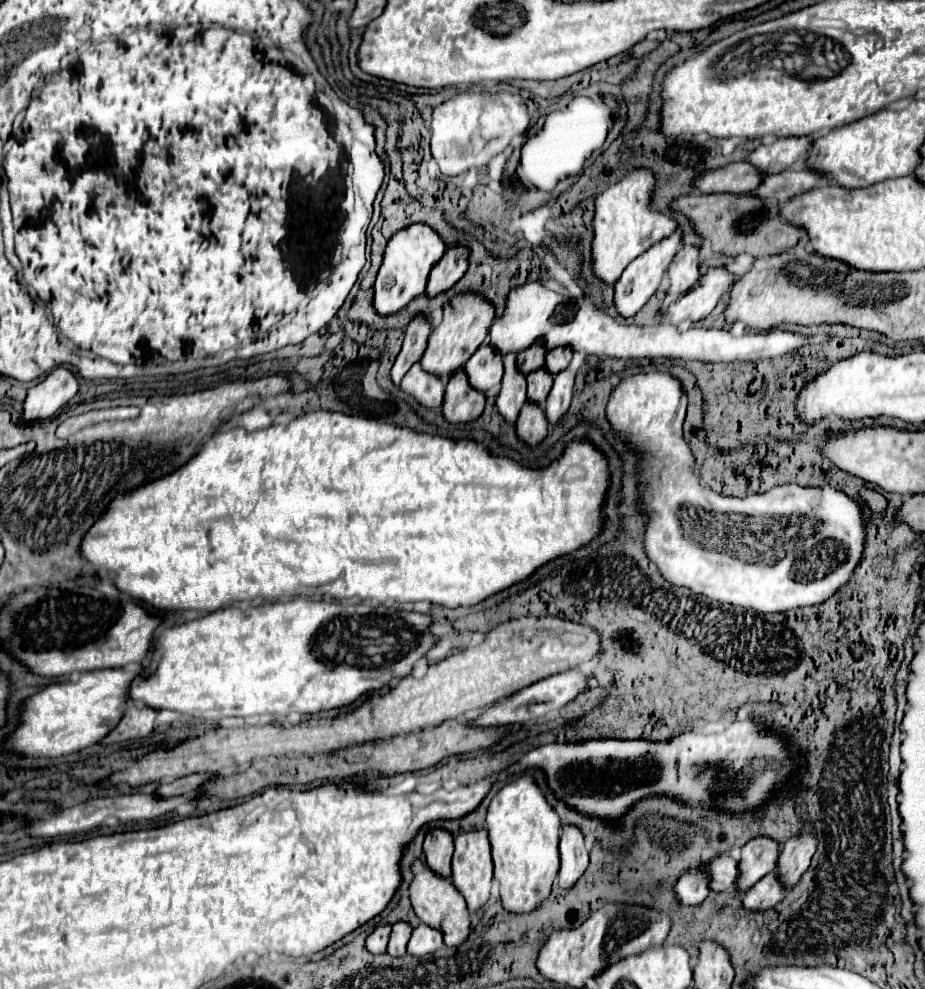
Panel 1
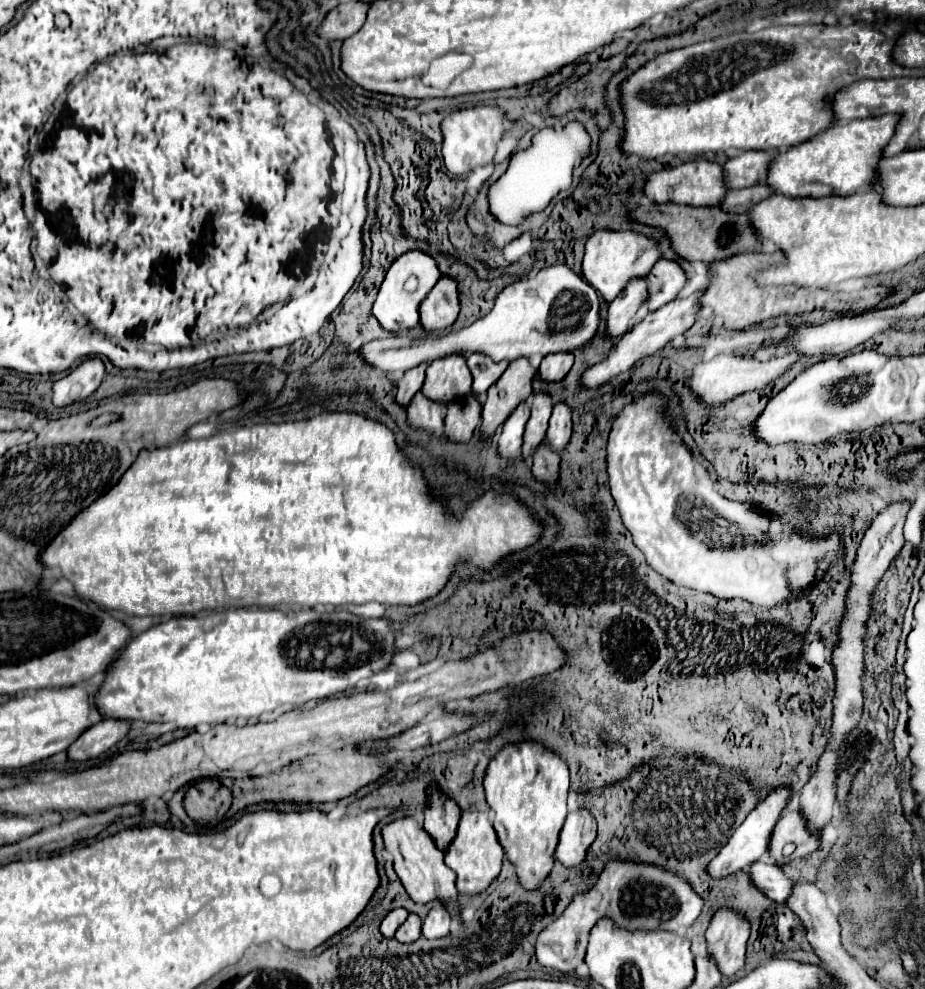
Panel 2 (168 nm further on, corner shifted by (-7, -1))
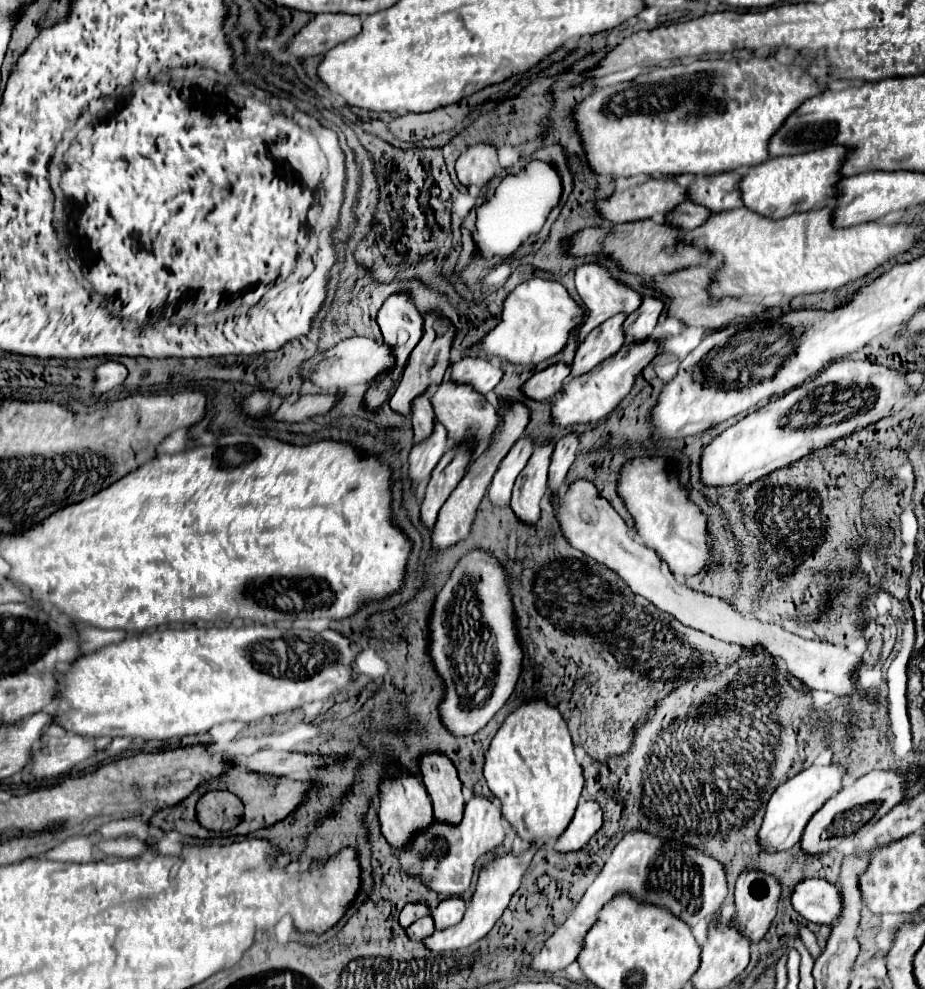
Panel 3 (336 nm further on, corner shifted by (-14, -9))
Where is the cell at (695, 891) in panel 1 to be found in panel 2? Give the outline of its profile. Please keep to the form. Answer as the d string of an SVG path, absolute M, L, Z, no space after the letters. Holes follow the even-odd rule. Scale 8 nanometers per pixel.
M786 785L774 787L774 789L756 805L756 809L750 811L750 815L746 817L746 821L734 831L734 835L728 839L728 843L720 849L720 853L718 853L716 859L712 861L712 867L708 867L708 871L712 871L712 877L720 879L720 877L732 875L732 873L736 873L736 871L740 871L740 869L746 869L748 865L756 863L762 855L768 853L768 843L770 843L770 837L772 837L772 829L774 829L774 825L780 821L782 811L786 809L790 795L792 795L792 789L790 789L790 787L786 787Z

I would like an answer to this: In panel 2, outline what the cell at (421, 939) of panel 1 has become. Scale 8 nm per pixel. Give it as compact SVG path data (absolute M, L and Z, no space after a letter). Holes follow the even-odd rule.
M438 903L438 905L434 905L434 907L430 909L430 913L426 915L426 919L424 919L424 923L422 923L422 935L424 935L426 939L444 937L444 935L450 933L450 921L452 921L452 917L450 917L448 909L446 909L442 903Z

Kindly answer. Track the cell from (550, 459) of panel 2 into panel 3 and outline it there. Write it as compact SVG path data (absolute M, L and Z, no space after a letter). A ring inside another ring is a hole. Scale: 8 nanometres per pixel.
M577 481L571 483L563 497L549 495L549 505L553 507L555 519L565 535L565 539L571 543L571 547L583 551L585 555L593 557L595 561L607 565L609 569L617 571L621 579L627 581L627 585L655 603L661 611L671 613L681 623L699 629L715 639L737 643L743 647L765 647L771 655L779 655L787 661L789 671L801 679L809 689L821 689L821 691L833 691L837 695L853 695L859 689L859 679L855 669L861 665L861 659L853 653L849 653L843 647L835 647L825 641L807 641L799 635L785 631L783 627L775 623L763 623L755 617L747 619L743 617L733 605L725 603L719 597L711 597L699 591L689 589L687 585L679 583L675 575L669 571L669 567L655 555L655 551L647 549L643 543L637 543L625 525L625 521L617 515L617 511L597 493L595 485L591 481Z

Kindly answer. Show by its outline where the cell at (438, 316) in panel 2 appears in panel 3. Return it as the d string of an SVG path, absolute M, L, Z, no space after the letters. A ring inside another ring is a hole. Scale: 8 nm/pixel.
M427 311L425 313L425 333L423 333L421 341L417 343L417 347L411 351L407 367L403 371L403 379L401 379L399 387L395 389L393 397L389 399L389 405L391 405L393 411L397 411L401 415L409 415L411 401L419 393L423 393L425 389L429 389L429 385L439 385L441 383L443 373L445 373L447 365L449 365L449 349L451 349L455 333L457 333L457 327L451 325L439 311Z

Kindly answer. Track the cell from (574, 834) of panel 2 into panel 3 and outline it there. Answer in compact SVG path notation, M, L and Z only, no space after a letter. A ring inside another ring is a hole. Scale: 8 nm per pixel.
M583 801L579 803L573 821L563 831L563 835L557 839L555 849L557 851L579 851L579 847L585 847L587 841L601 829L601 807L595 801Z

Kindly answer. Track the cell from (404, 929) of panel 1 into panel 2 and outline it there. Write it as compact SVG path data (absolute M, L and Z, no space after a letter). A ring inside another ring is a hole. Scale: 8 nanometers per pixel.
M412 913L400 927L398 927L398 931L396 931L396 939L400 941L400 943L412 943L412 941L416 941L416 939L420 939L420 925L422 925L422 919L416 915L416 913Z

